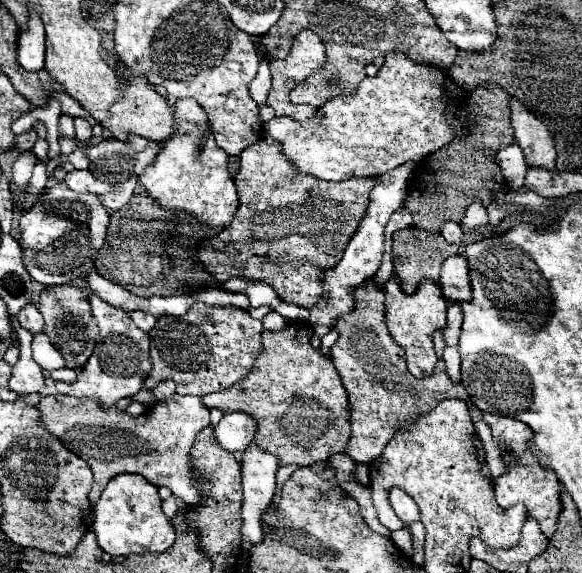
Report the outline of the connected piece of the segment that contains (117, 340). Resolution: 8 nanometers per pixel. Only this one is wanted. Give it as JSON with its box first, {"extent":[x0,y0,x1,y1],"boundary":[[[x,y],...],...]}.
{"extent":[56,294,152,406],"boundary":[[[90,294],[88,296],[92,316],[100,328],[100,338],[98,344],[90,356],[90,360],[84,364],[84,368],[78,372],[76,380],[72,384],[66,382],[56,382],[56,390],[60,394],[70,394],[70,396],[90,396],[100,400],[104,406],[116,404],[124,396],[134,396],[142,388],[144,378],[150,374],[152,364],[150,364],[150,352],[148,352],[148,334],[138,330],[138,326],[130,320],[130,316],[112,304],[102,302],[100,296]]]}

